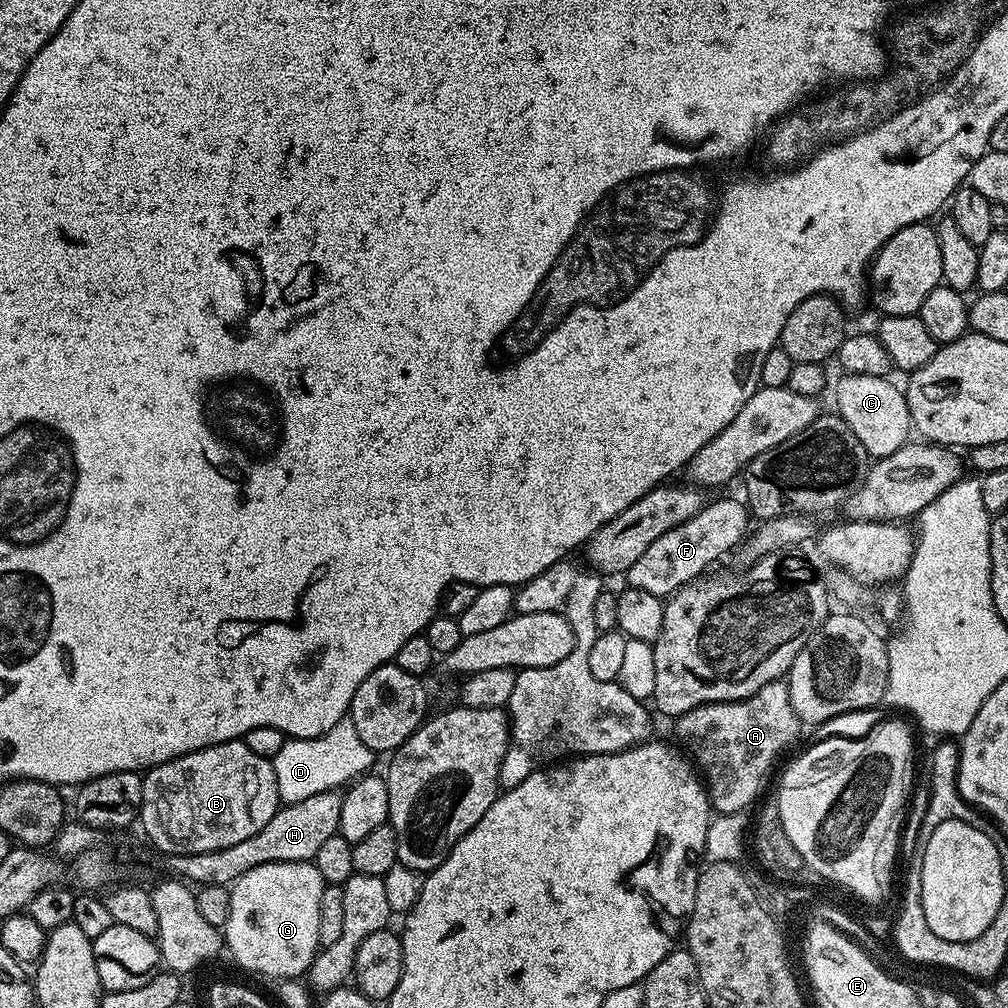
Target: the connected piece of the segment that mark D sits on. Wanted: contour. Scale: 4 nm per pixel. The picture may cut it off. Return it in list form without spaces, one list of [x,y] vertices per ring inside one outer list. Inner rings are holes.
[[[345,718],[330,726],[330,730],[318,738],[285,739],[282,750],[278,750],[271,761],[281,801],[292,804],[323,791],[343,789],[361,774],[367,773],[372,760],[374,753],[370,746],[358,738],[358,730],[354,730],[351,718]]]

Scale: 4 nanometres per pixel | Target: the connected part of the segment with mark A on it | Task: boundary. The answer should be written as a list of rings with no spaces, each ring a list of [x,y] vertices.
[[[783,679],[762,686],[762,690],[750,694],[750,698],[745,700],[698,706],[686,714],[675,717],[674,724],[676,724],[677,738],[688,747],[687,755],[702,773],[711,807],[720,814],[751,809],[751,804],[763,794],[772,771],[774,771],[773,776],[777,771],[776,759],[799,738],[800,728],[802,729],[802,721],[798,718],[798,714],[794,714],[794,706],[790,702],[790,690]]]

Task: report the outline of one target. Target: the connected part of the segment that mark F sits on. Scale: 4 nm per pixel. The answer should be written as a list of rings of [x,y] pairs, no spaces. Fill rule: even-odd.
[[[716,500],[713,504],[712,501],[705,503],[704,508],[698,510],[698,514],[694,514],[694,518],[690,518],[690,522],[682,522],[682,526],[674,526],[674,530],[666,530],[666,534],[662,534],[662,538],[657,538],[642,553],[642,558],[638,558],[638,562],[634,562],[634,566],[630,566],[630,570],[626,574],[627,587],[646,590],[646,594],[667,598],[684,585],[691,584],[693,580],[703,577],[711,569],[708,567],[719,556],[726,555],[733,547],[732,552],[745,539],[744,512],[746,516],[746,508],[741,501],[740,504],[736,500]]]

